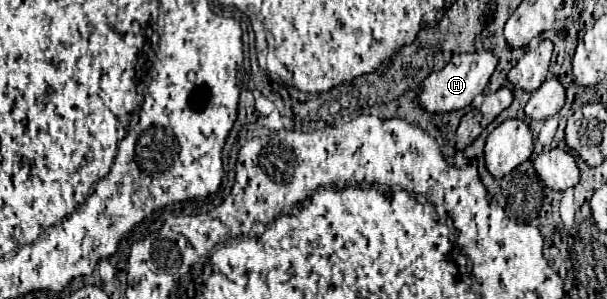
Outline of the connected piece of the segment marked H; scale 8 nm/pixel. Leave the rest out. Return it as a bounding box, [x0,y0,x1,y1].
[417,49,499,113]

